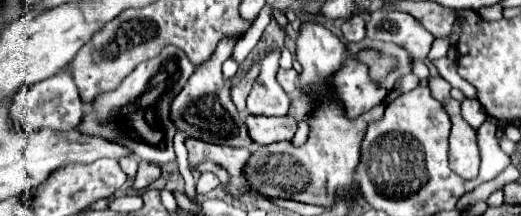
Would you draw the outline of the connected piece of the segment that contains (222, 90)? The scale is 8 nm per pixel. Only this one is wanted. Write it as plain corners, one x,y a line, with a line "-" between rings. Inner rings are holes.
236,36
236,40
220,40
216,46
216,52
212,52
212,60
204,64
204,68
196,68
194,74
188,78
188,84
180,90
176,100
172,100
172,122
178,126
178,130
186,132
186,136
210,142
210,144
224,144
224,146
246,146
252,148
254,142
246,132
244,118
240,118
234,102
230,100
230,92
222,80
222,64
232,54
236,42
242,36

